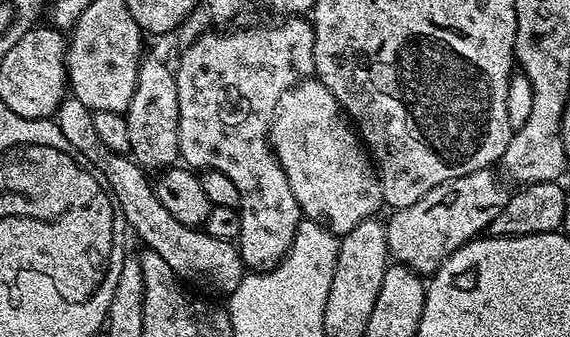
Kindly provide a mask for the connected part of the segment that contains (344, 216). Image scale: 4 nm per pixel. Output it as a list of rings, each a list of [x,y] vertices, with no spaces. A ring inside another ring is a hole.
[[[304,78],[291,87],[289,100],[282,103],[275,121],[271,123],[269,141],[271,150],[289,180],[289,188],[293,188],[293,196],[297,196],[299,213],[306,221],[316,222],[330,234],[342,236],[357,228],[357,224],[367,218],[376,217],[375,209],[384,205],[379,175],[375,173],[374,165],[365,153],[358,133],[345,117],[343,107],[335,99],[333,92],[329,92],[329,88],[325,88],[325,84],[318,78]]]

